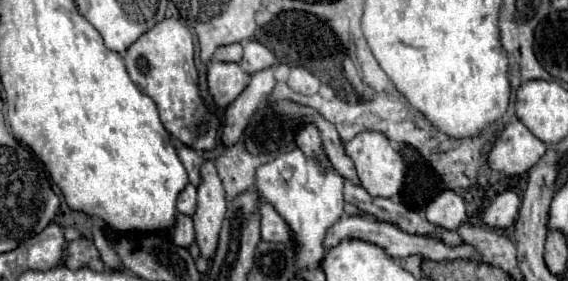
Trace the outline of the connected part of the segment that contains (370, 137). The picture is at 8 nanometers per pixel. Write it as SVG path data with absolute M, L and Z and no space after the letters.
M363 131L355 135L351 141L347 141L343 147L345 147L345 153L353 159L361 187L365 187L365 191L371 197L395 197L399 193L403 185L403 169L405 169L403 159L383 133Z

